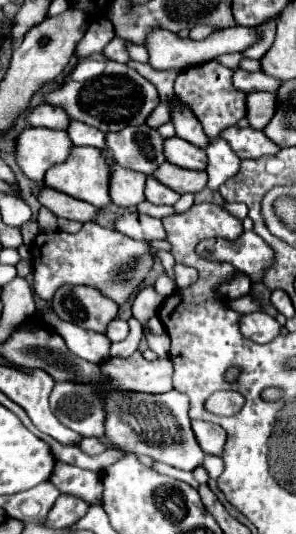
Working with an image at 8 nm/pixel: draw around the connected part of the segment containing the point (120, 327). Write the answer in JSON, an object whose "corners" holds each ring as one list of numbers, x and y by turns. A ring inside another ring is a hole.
{"corners":[[112,319,112,323,108,323,108,331,106,337,110,341,122,341,128,335,128,323,122,319]]}

